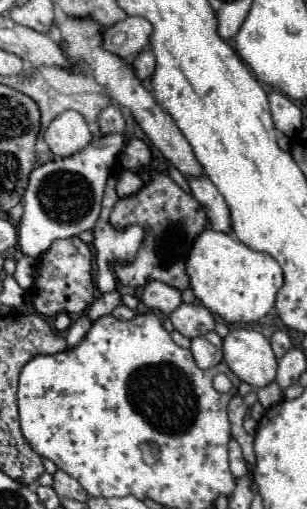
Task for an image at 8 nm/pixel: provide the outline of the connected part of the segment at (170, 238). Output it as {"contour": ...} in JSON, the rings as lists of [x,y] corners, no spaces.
{"contour":[[[151,173],[151,183],[141,187],[135,195],[123,197],[111,211],[113,225],[139,223],[147,229],[147,237],[129,265],[115,263],[115,273],[123,285],[143,287],[149,281],[163,281],[179,291],[189,289],[189,277],[185,275],[185,257],[195,237],[207,227],[207,215],[193,195],[185,193],[171,177],[163,173]]]}

